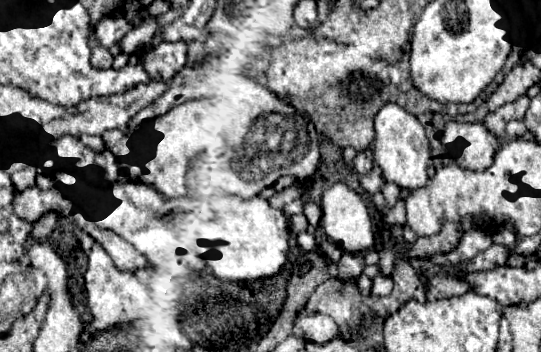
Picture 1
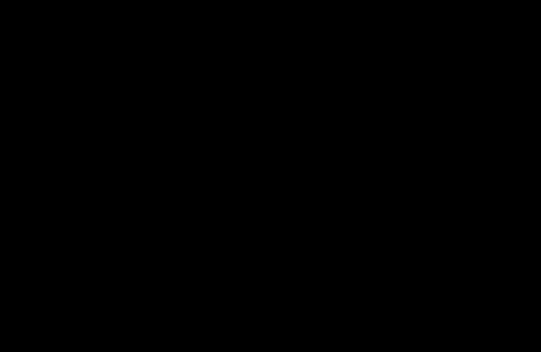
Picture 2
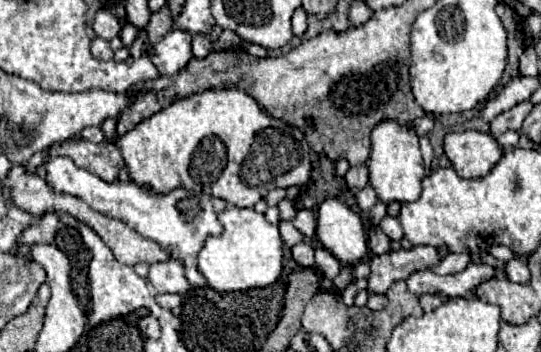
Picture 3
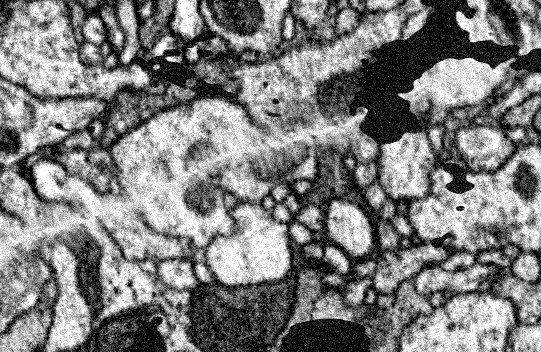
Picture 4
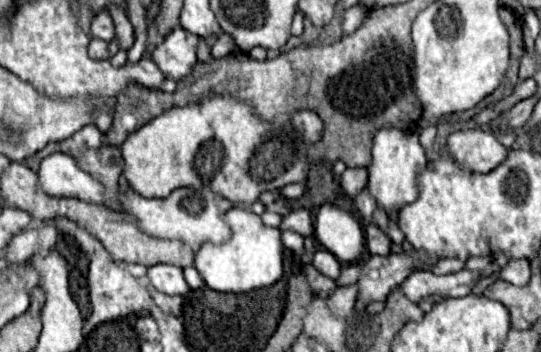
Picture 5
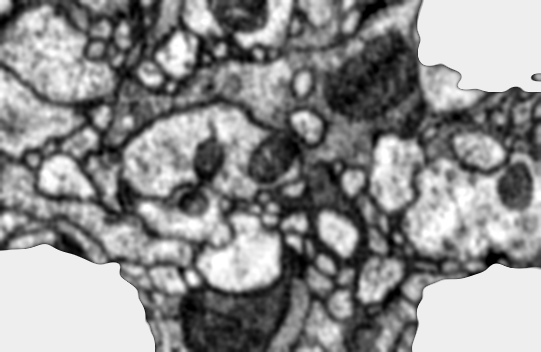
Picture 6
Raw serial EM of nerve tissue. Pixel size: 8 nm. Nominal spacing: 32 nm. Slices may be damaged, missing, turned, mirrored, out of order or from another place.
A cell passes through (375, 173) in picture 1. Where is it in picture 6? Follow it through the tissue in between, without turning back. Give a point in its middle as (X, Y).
(367, 210)

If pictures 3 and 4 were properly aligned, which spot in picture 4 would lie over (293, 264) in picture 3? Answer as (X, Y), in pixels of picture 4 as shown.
(302, 260)

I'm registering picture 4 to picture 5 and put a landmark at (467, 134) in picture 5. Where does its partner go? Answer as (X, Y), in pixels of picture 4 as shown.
(476, 130)

